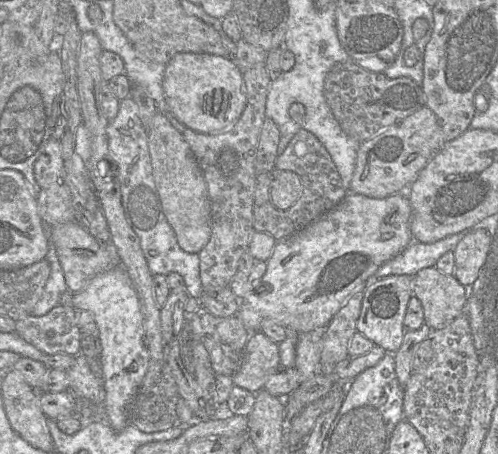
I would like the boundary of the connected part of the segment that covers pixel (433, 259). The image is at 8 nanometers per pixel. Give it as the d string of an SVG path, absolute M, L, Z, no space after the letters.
M480 225L433 243L422 243L413 239L403 251L385 262L373 276L377 280L392 275L413 276L423 268L435 266L445 253L453 251L459 241L473 229L480 229Z

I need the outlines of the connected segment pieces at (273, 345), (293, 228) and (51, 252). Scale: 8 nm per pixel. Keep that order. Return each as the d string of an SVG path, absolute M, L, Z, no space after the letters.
M262 332L251 333L245 347L243 363L239 370L232 376L236 386L240 386L250 392L258 392L264 389L268 377L275 373L280 365L279 345Z
M299 130L290 140L283 153L278 154L275 167L297 174L302 183L302 194L296 203L288 209L278 209L270 198L272 172L257 174L254 193L253 228L255 231L269 233L277 241L286 239L303 230L320 216L337 206L348 194L343 186L340 174L325 146L317 137L305 130Z
M46 224L44 234L48 242L48 252L45 259L50 264L50 275L39 301L33 309L32 315L34 316L43 316L59 305L62 294L67 290L64 272L52 241L51 227Z

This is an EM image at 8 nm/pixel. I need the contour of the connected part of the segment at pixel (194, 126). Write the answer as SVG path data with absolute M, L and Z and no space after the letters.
M183 52L166 65L162 82L170 112L185 127L206 134L230 130L246 106L243 72L230 58Z

